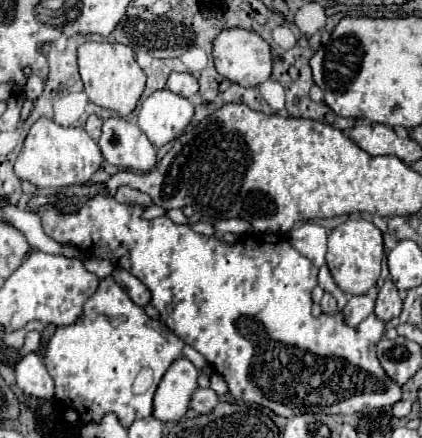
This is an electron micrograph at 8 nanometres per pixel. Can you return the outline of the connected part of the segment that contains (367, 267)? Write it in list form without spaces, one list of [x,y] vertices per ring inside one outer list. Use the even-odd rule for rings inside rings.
[[[363,218],[347,220],[329,234],[327,266],[331,270],[335,284],[347,294],[361,296],[367,294],[377,284],[381,272],[381,258],[383,258],[383,234],[369,220]]]

